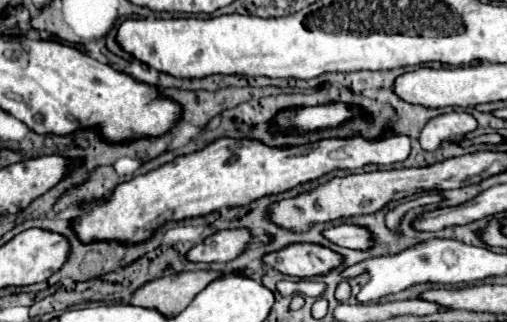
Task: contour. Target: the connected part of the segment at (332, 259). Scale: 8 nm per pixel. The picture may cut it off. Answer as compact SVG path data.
M296 243L296 245L288 245L282 251L264 255L262 261L284 275L308 279L316 275L328 275L332 269L342 265L344 259L340 253L328 247L312 245L312 243Z

